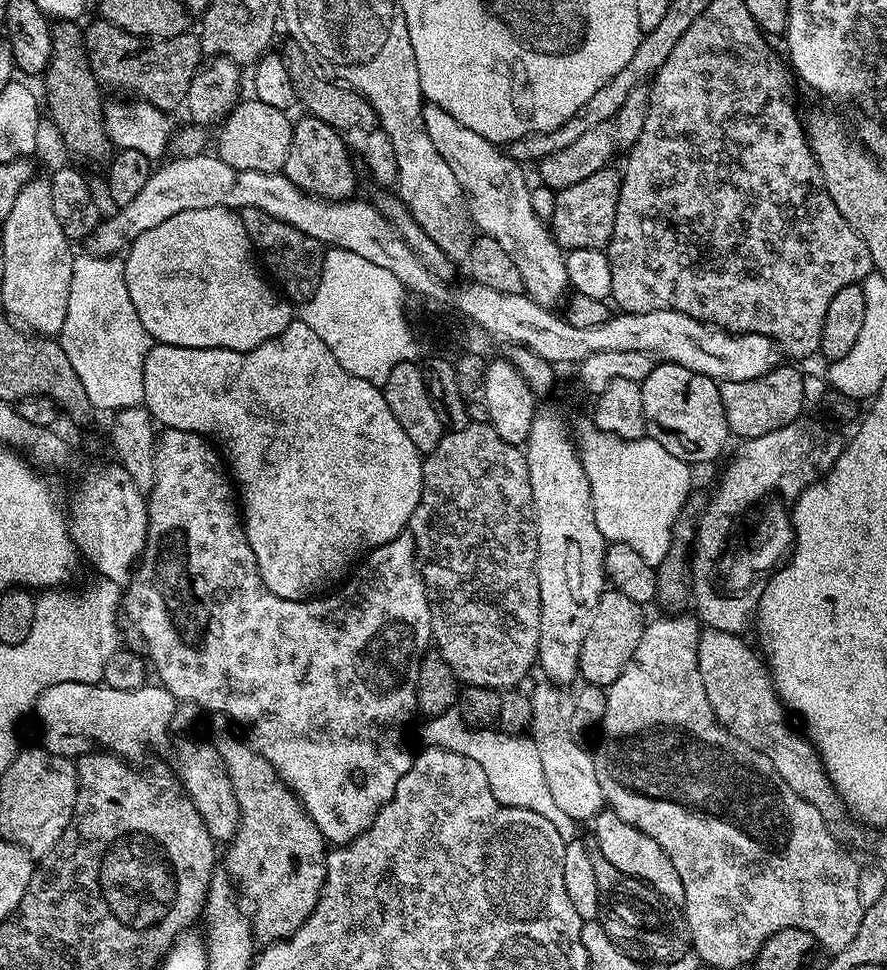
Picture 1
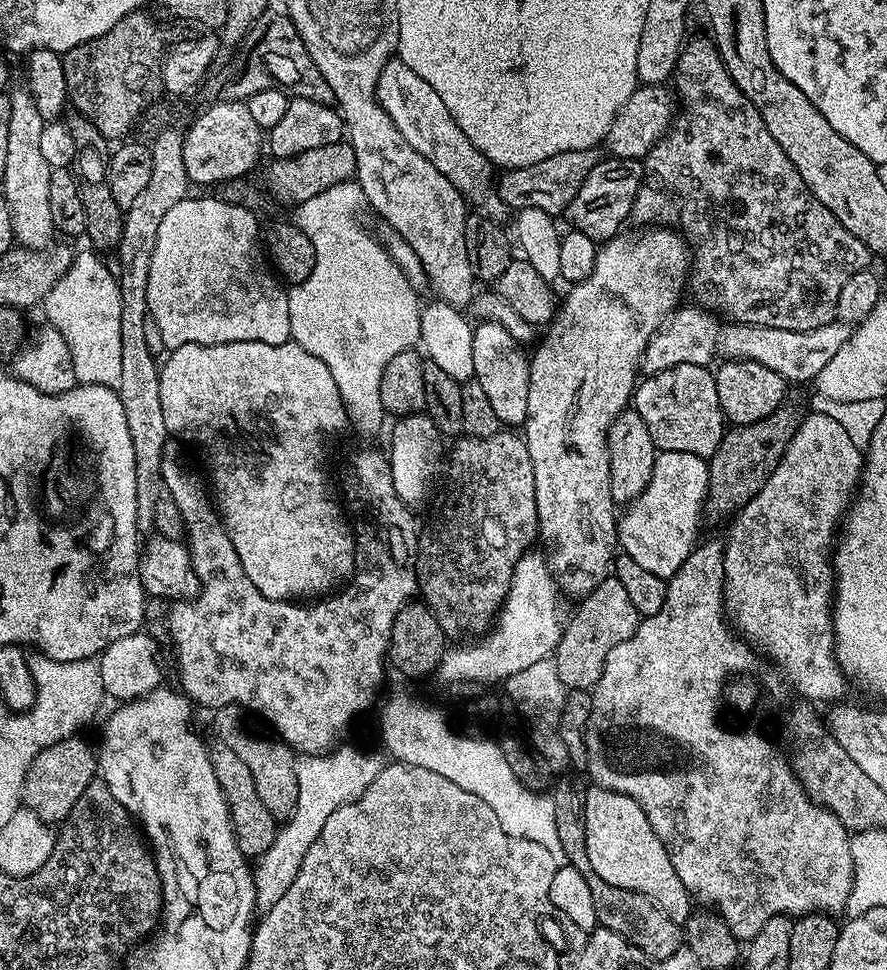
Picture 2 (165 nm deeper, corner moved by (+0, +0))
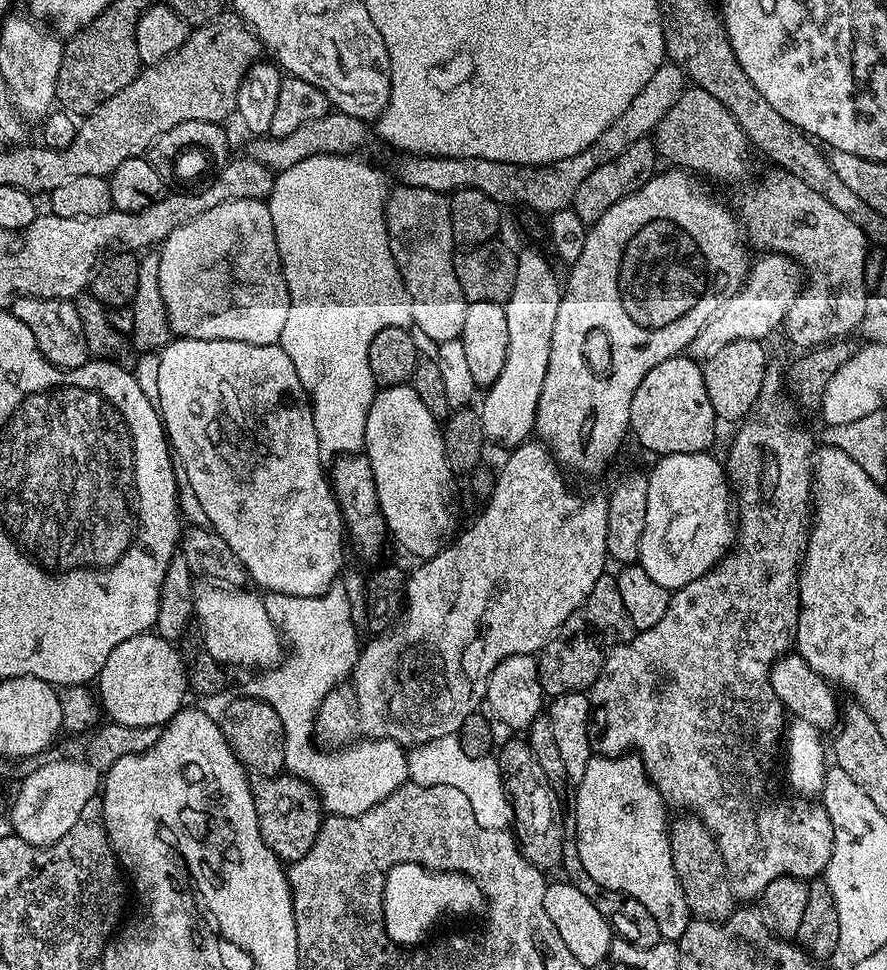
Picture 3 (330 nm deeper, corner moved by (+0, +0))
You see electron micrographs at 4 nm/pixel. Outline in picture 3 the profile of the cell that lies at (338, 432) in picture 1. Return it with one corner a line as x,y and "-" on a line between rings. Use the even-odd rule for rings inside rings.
179,338
169,339
159,351
159,373
158,373
158,391
160,402
158,411
160,419
164,421
164,432
168,435
168,442
174,451
175,457
178,459
178,466
182,473
188,479
188,483
194,490
195,497
203,507
203,512
209,518
209,528
219,534
222,542
226,542
226,546
230,546
230,550
234,550
234,554
238,554
238,562
242,562
242,566
248,571
249,581
257,589
264,588
265,593
277,592
278,594
290,594
291,596
320,596
331,586
337,583
340,567
344,564
344,544
346,548
346,532
343,527
343,517
340,514
340,508
336,505
336,496
332,493
332,486
329,477
326,475
325,465
320,458
318,450
318,430
314,430
314,414
312,413
312,403
308,400
308,392
302,386
302,382
298,378
298,370
294,370
294,362
290,362
286,350
282,350
279,344
267,344
266,346
254,346
250,342
230,342
229,340
182,340

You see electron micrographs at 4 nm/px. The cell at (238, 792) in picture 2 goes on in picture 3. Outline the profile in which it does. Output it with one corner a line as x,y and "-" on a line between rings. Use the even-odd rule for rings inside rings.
281,774
278,776
257,776
253,775
249,779
248,785
254,798
254,810
258,814
258,830
262,830
262,838
266,846
281,862
291,862
302,858
320,833
320,826
324,823
326,816
322,811
319,792
315,792
304,780
291,774

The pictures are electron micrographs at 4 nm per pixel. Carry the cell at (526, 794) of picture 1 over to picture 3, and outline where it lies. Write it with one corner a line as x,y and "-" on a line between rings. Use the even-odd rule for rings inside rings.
456,735
417,744
409,747
406,753
411,783
418,786
454,786
454,790
462,790
462,794
466,794
478,826
504,830
511,825
512,803
508,800
508,793
504,791
504,779
500,776
500,766
495,755
470,758
470,754
462,754
462,746

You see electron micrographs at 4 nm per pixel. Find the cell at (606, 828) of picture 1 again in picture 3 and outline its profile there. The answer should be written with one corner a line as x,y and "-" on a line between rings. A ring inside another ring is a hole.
635,754
593,755
592,761
586,766
586,774
582,774
582,782
575,785
574,792
576,792
574,839
578,846
578,858
586,874
590,874
594,882
642,902
642,906
650,910
654,922
658,922
661,937
668,942
679,942
682,934
686,934
690,915
682,888
679,886
678,878
675,877
674,863
671,861
670,812
664,799
649,780
640,757

